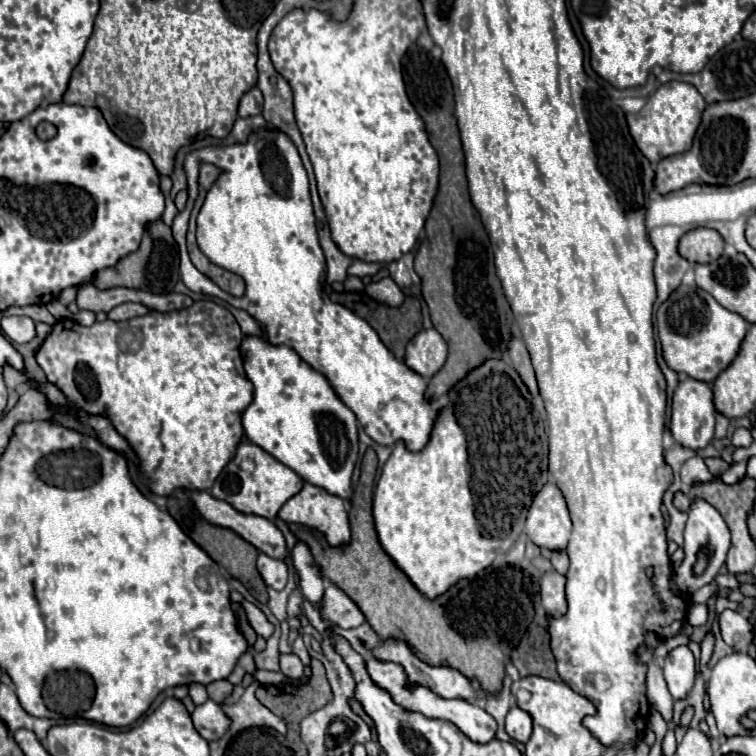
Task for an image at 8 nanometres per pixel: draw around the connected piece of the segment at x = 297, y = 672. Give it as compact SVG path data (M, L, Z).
M280 655L280 669L284 675L300 677L302 675L302 661L296 655Z

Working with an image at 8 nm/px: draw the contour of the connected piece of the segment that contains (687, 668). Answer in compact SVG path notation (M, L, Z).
M686 645L672 649L666 655L662 669L672 697L674 699L686 697L694 687L694 679L696 679L696 663L692 651Z

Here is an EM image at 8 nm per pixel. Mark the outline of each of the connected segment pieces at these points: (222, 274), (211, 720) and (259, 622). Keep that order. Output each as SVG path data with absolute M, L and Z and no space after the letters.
M192 231L188 233L188 251L190 251L190 259L192 263L206 275L210 277L222 291L234 295L234 297L242 297L244 291L246 291L246 285L244 285L244 279L232 271L226 271L226 269L220 269L216 267L214 263L210 263L204 253L198 249L196 241L192 239Z
M206 701L204 705L198 705L192 713L192 721L196 731L206 739L206 741L216 741L224 735L224 731L228 731L230 727L230 719L228 715L222 711L222 707L214 701Z
M244 601L242 607L244 607L246 617L248 617L248 623L254 627L254 631L256 631L258 635L262 635L264 639L268 639L268 637L272 635L274 627L268 623L268 619L264 617L264 613L262 613L256 605L252 605L252 603L248 603L248 601Z

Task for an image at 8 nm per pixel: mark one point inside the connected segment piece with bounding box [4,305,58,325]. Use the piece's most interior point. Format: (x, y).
(37, 312)

